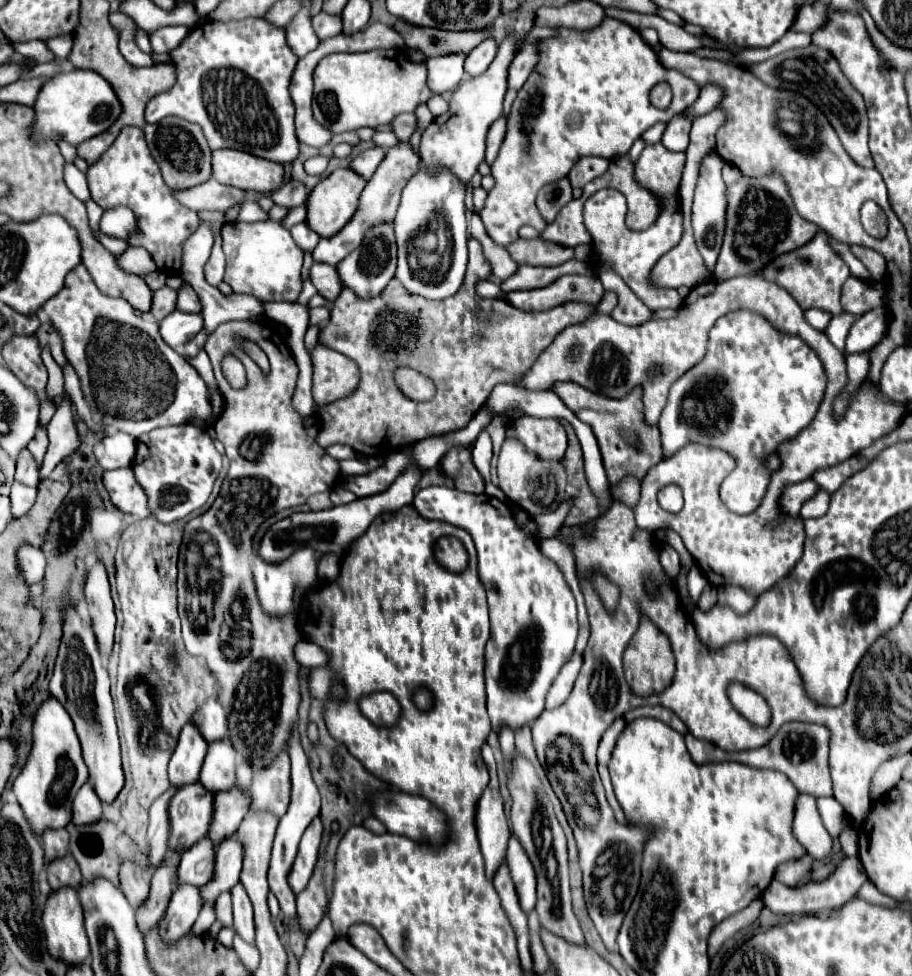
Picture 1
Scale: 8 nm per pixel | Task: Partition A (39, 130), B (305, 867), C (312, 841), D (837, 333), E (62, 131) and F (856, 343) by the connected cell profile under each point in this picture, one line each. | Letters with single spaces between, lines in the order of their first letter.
A E
B C
D
F

